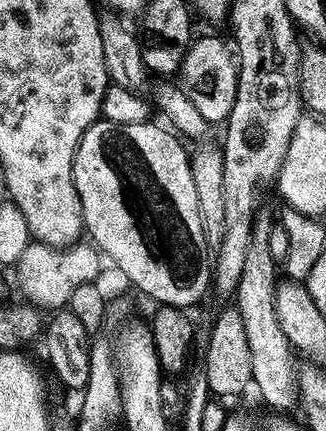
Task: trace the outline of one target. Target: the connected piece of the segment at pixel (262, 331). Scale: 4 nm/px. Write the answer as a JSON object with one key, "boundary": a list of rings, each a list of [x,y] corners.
{"boundary":[[[259,209],[252,225],[252,245],[248,245],[248,258],[244,260],[244,273],[240,273],[240,285],[236,292],[236,306],[244,321],[244,333],[248,333],[248,353],[252,353],[253,386],[258,387],[262,399],[275,412],[290,413],[298,403],[298,381],[294,371],[296,352],[291,347],[280,321],[276,321],[274,305],[274,267],[276,260],[268,249],[268,237],[275,224],[266,209]]]}

